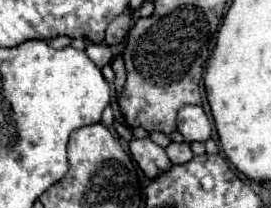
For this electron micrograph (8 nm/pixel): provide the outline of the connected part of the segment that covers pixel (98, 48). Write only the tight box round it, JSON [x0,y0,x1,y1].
[87,43,113,67]

